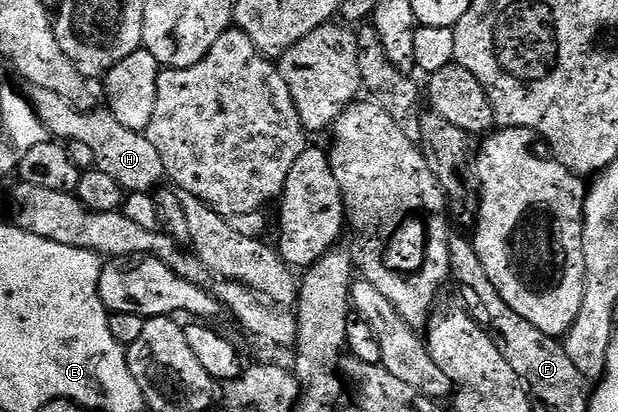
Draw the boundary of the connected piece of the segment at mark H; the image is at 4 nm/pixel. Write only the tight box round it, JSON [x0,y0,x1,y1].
[27,85,166,194]

